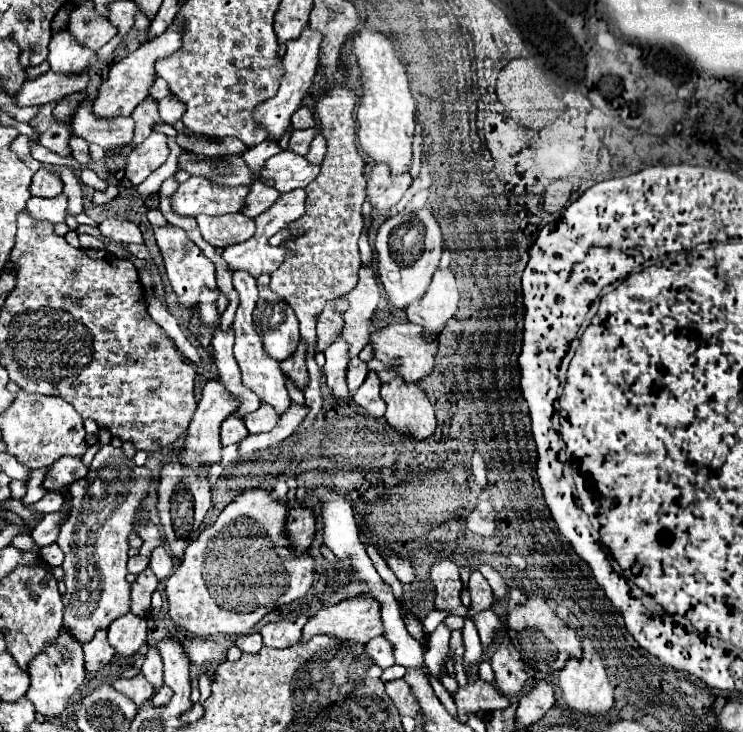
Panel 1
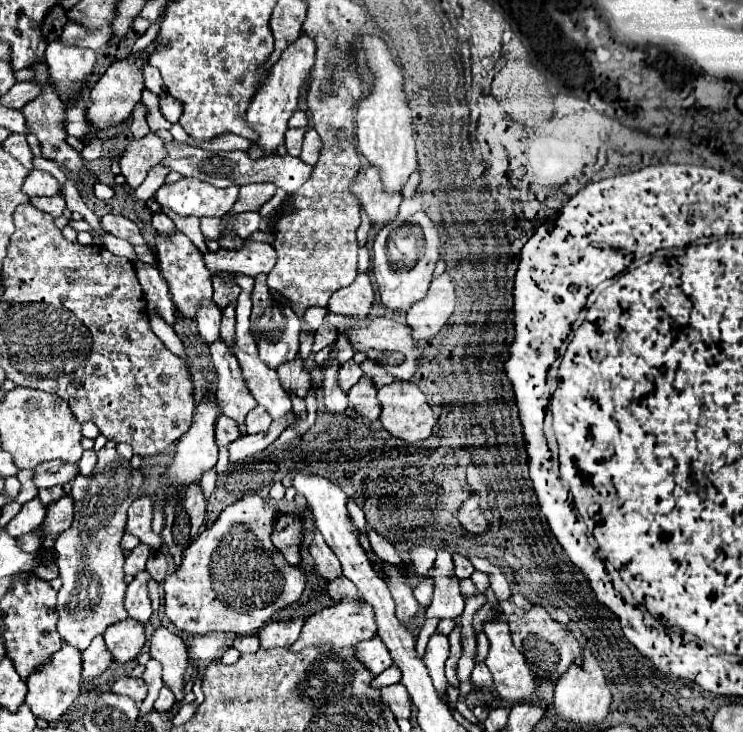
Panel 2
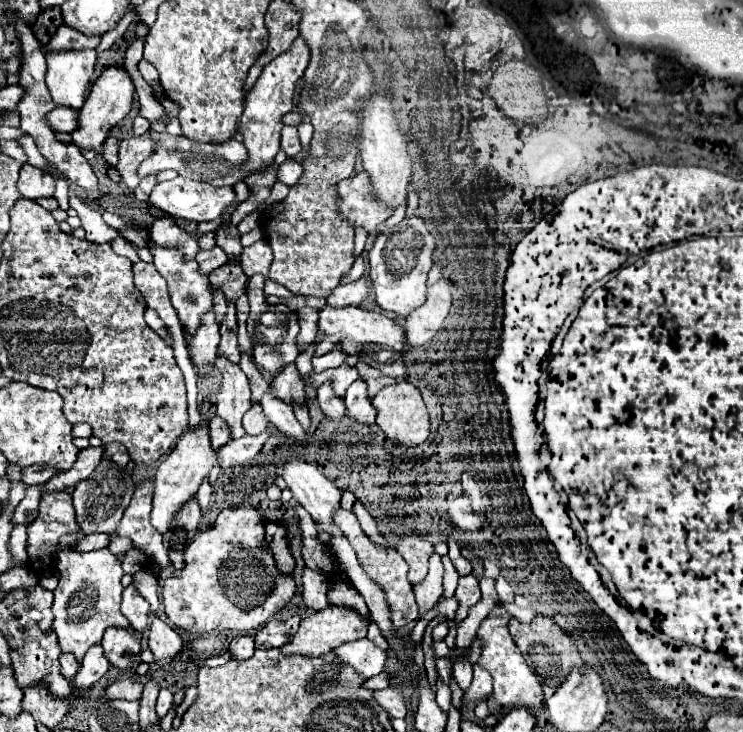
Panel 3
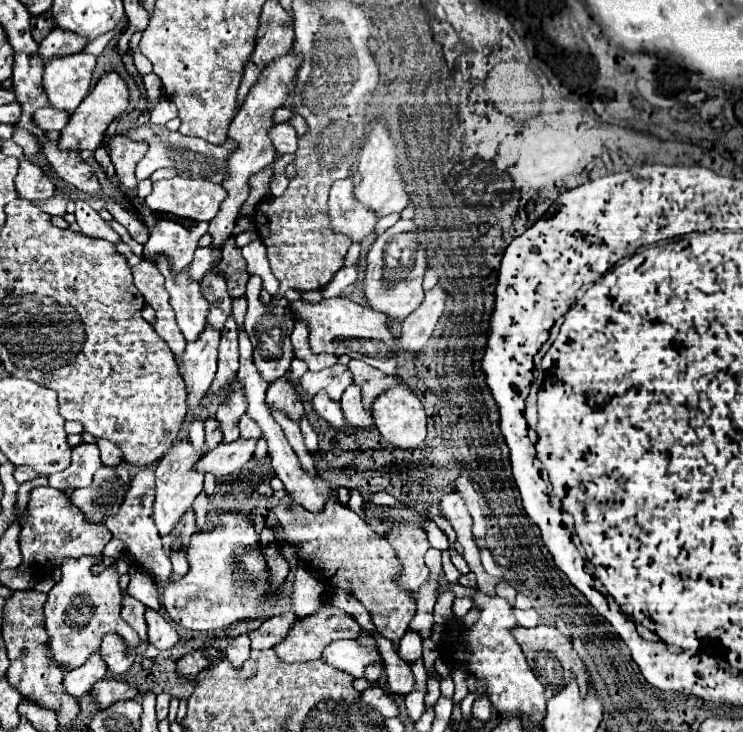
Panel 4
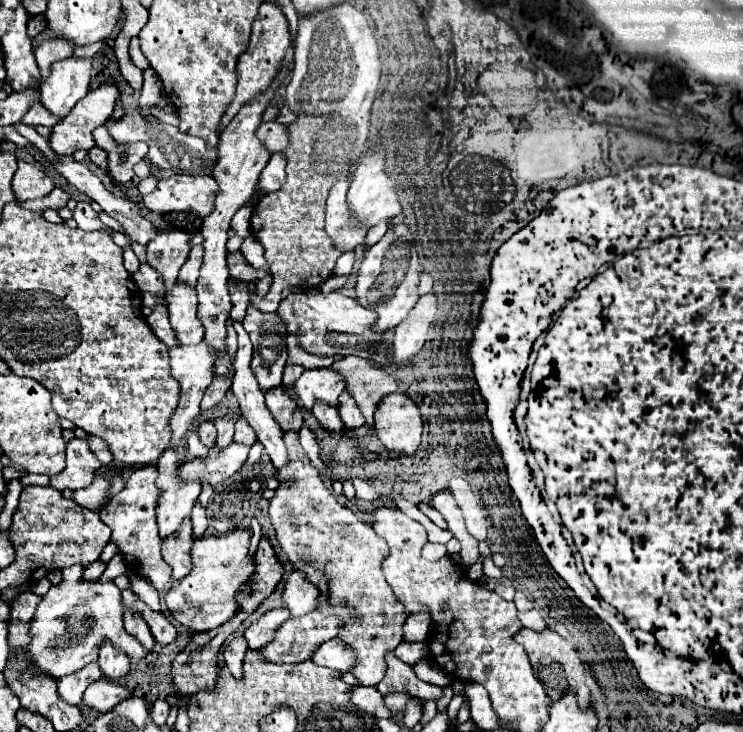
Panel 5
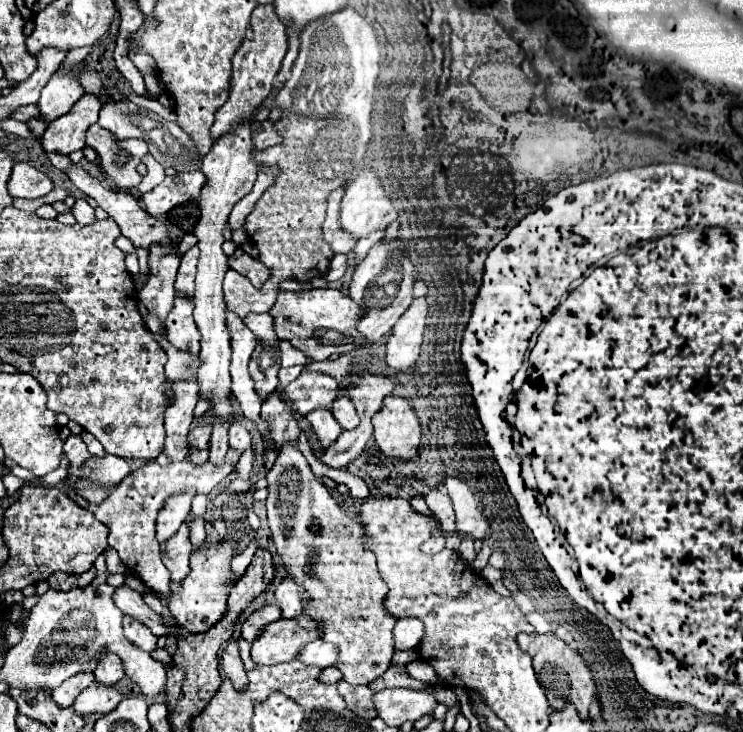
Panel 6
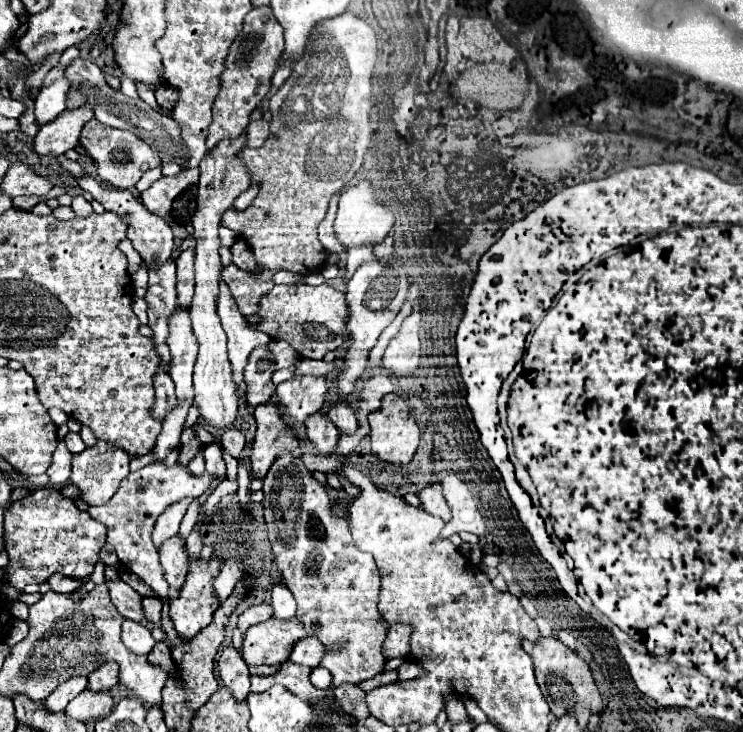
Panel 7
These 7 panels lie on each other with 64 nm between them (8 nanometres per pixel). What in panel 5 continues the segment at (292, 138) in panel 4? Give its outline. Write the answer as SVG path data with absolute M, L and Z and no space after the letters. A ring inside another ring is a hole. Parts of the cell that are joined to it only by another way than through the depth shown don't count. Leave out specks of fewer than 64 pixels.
M266 122L258 128L258 138L264 142L264 146L270 152L282 152L288 148L290 138L288 138L288 126L278 124L278 122Z

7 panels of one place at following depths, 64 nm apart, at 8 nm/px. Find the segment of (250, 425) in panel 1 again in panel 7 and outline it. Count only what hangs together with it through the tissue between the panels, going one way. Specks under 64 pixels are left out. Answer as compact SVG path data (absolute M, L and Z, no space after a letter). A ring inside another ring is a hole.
M228 428L222 434L222 444L224 444L224 450L228 454L232 454L234 458L238 458L240 452L244 450L244 446L246 446L246 436L238 428Z

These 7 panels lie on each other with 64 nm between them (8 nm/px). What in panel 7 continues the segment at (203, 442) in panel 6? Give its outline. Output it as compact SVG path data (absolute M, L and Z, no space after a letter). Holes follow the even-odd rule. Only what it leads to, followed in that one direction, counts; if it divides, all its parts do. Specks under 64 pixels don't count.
M186 428L184 434L182 434L182 448L180 448L180 458L178 458L178 464L182 466L188 466L190 458L194 458L200 450L202 450L202 442L200 438L196 436L194 428Z

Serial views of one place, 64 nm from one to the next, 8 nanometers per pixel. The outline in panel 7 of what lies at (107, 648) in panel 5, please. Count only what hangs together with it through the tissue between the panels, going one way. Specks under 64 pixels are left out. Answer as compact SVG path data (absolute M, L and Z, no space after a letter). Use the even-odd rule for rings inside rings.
M108 660L108 662L102 662L90 676L88 676L88 688L92 692L102 692L102 690L110 690L116 682L118 682L118 674L120 674L120 668L114 660Z

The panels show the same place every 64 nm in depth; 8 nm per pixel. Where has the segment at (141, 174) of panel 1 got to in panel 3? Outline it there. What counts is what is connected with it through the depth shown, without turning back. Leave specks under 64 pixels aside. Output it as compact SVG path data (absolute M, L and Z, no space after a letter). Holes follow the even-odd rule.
M142 134L138 138L130 138L130 140L122 140L118 144L118 156L120 156L120 162L118 162L118 172L122 176L122 182L134 190L138 184L140 184L140 178L138 178L138 166L142 164L142 160L150 158L156 150L156 144L152 140L150 134Z

